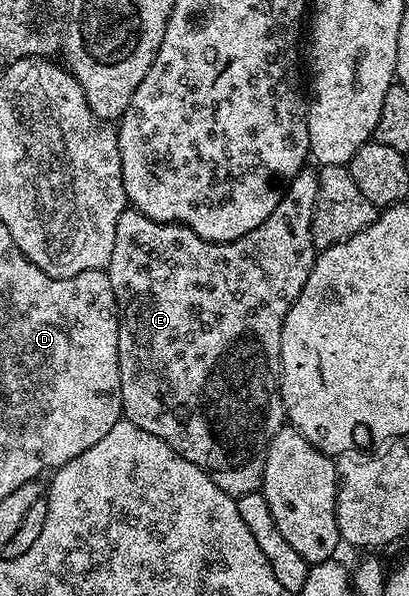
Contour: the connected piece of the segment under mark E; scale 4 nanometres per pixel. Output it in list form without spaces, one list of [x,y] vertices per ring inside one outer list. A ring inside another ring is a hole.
[[[306,166],[301,173],[290,182],[281,196],[279,206],[267,214],[267,218],[255,230],[243,234],[243,238],[235,238],[231,242],[211,242],[199,238],[186,224],[160,224],[147,218],[136,208],[129,206],[123,214],[119,214],[119,223],[115,226],[115,246],[111,250],[111,262],[108,266],[111,290],[115,290],[117,303],[117,321],[119,322],[119,386],[121,387],[121,411],[124,419],[131,421],[139,430],[147,430],[147,434],[155,434],[167,446],[171,446],[187,462],[195,462],[219,486],[219,490],[228,496],[238,497],[248,492],[256,492],[261,487],[265,455],[269,449],[271,438],[286,423],[285,407],[281,401],[281,335],[283,334],[283,318],[287,310],[299,298],[299,290],[307,282],[313,269],[313,261],[317,258],[318,249],[313,247],[311,226],[319,194],[317,172]]]

